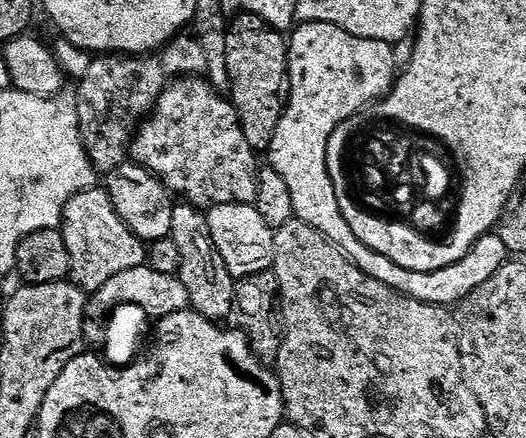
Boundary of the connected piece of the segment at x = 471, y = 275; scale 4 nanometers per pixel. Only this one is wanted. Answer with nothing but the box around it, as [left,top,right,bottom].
[265,23,508,307]

